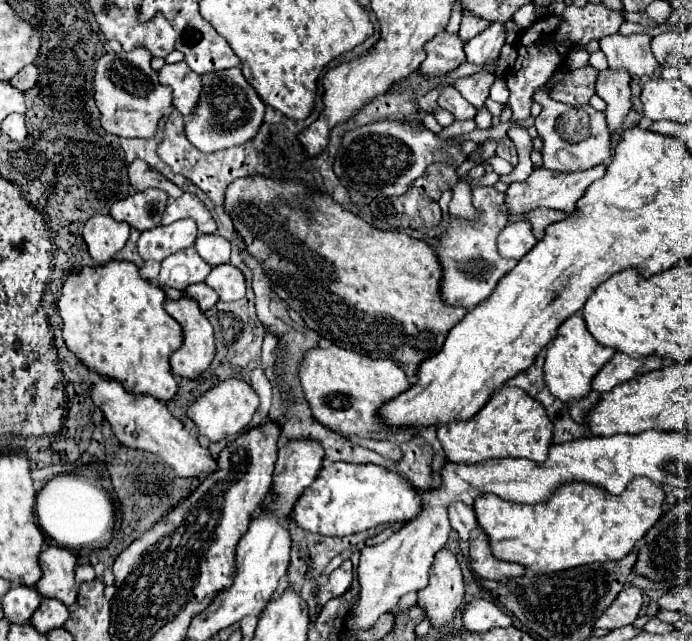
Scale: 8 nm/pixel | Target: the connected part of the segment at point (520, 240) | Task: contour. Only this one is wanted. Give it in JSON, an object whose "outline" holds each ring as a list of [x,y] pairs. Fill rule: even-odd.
{"outline":[[[528,220],[510,222],[498,234],[498,252],[504,258],[520,260],[530,248],[534,248],[534,244],[536,238],[532,234],[532,226],[528,224]]]}

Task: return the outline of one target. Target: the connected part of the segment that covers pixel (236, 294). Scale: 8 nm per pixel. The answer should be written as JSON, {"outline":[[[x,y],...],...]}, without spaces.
{"outline":[[[232,264],[212,268],[212,272],[206,278],[206,284],[212,286],[214,292],[218,294],[218,298],[224,300],[224,302],[240,300],[240,298],[246,296],[244,274]]]}

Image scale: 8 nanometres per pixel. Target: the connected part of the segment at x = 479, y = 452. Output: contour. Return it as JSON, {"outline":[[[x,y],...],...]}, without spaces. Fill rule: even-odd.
{"outline":[[[502,386],[486,406],[466,422],[452,422],[438,428],[438,440],[450,462],[482,462],[488,458],[528,458],[542,464],[552,444],[552,422],[546,410],[520,388]]]}

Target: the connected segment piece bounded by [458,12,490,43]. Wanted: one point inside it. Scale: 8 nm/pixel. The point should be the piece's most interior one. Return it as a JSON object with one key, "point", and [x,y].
{"point":[470,26]}

